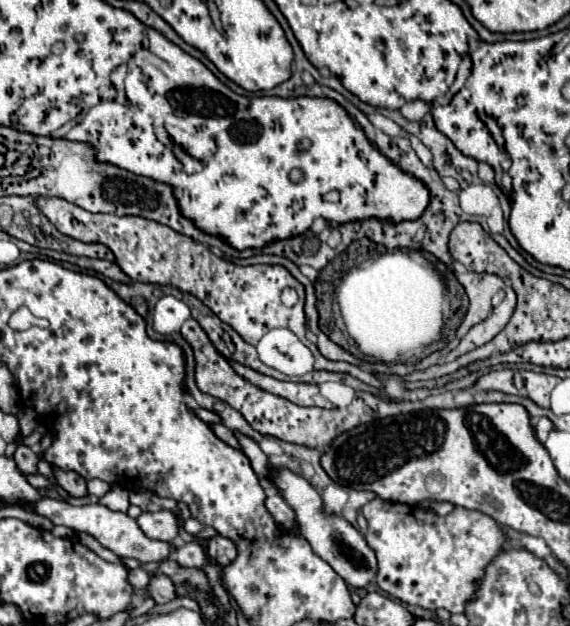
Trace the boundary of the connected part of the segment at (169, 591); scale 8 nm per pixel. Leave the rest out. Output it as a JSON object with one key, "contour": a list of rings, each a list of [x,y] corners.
{"contour":[[[166,575],[150,577],[148,591],[150,591],[150,597],[156,601],[156,605],[164,605],[164,603],[176,599],[176,587]]]}

